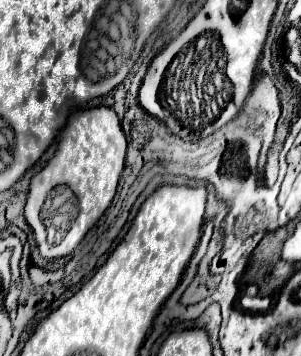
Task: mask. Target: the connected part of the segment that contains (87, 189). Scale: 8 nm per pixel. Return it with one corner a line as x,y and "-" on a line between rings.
95,107
95,109
87,109
71,115
67,127
61,133
61,141
55,155
31,179
31,189
25,205
25,215
33,215
33,205
43,205
43,199
47,197
47,193
43,195
43,189
47,189
47,183
65,183
69,185
69,189
73,189
73,193
77,193
79,215
71,225
69,233
63,237
61,245
53,245
47,249
45,241
43,243
37,241
39,253
45,259
59,259
69,255
81,243
87,231
99,221
105,209
111,205
121,171
125,167
125,151
127,151
127,139
123,135
121,121
111,107

